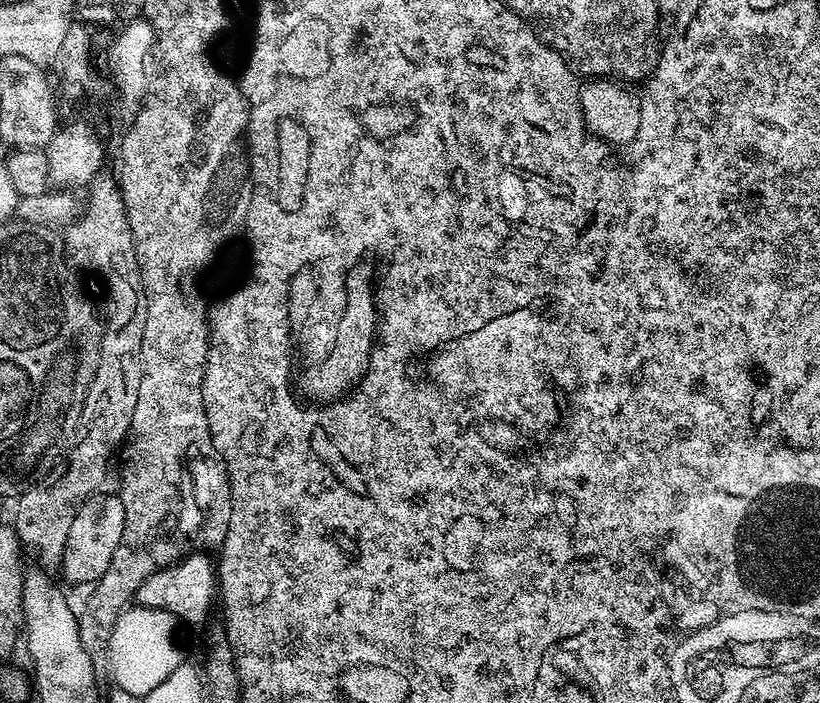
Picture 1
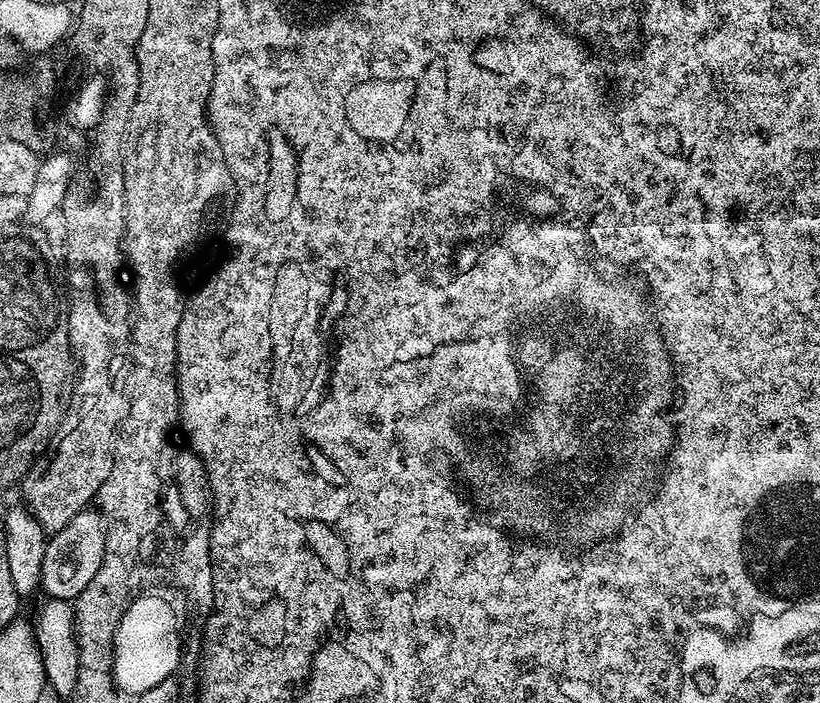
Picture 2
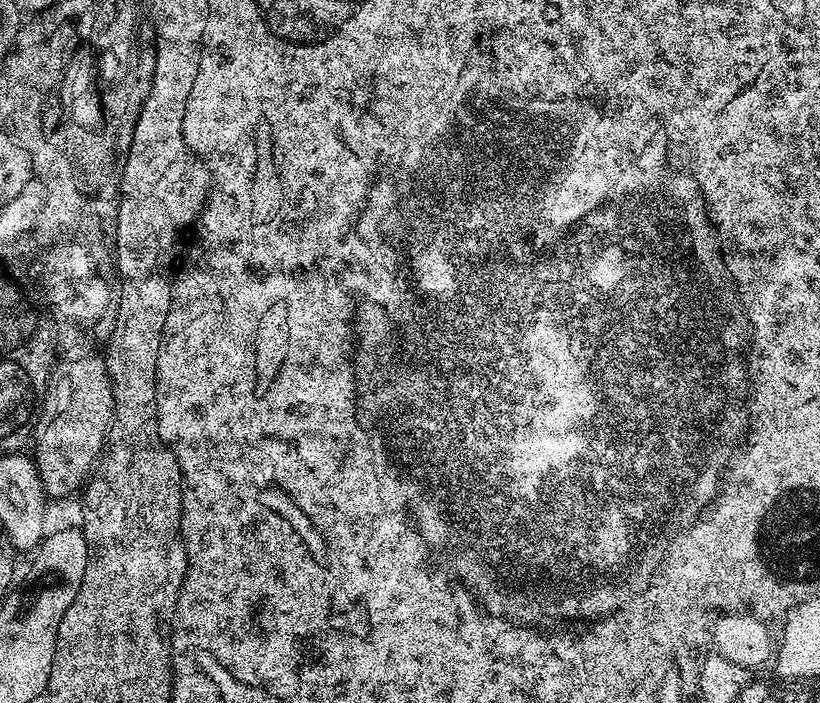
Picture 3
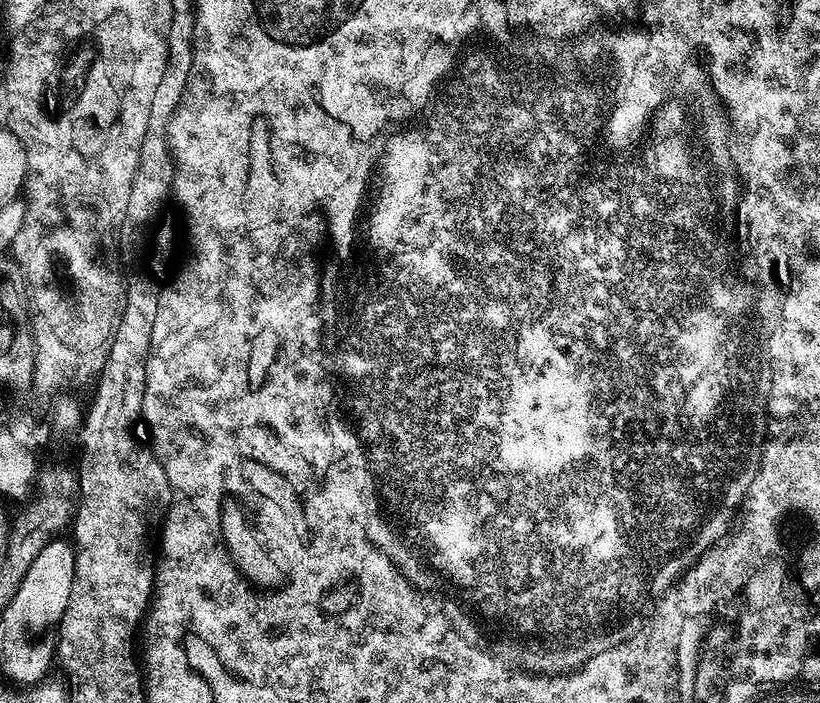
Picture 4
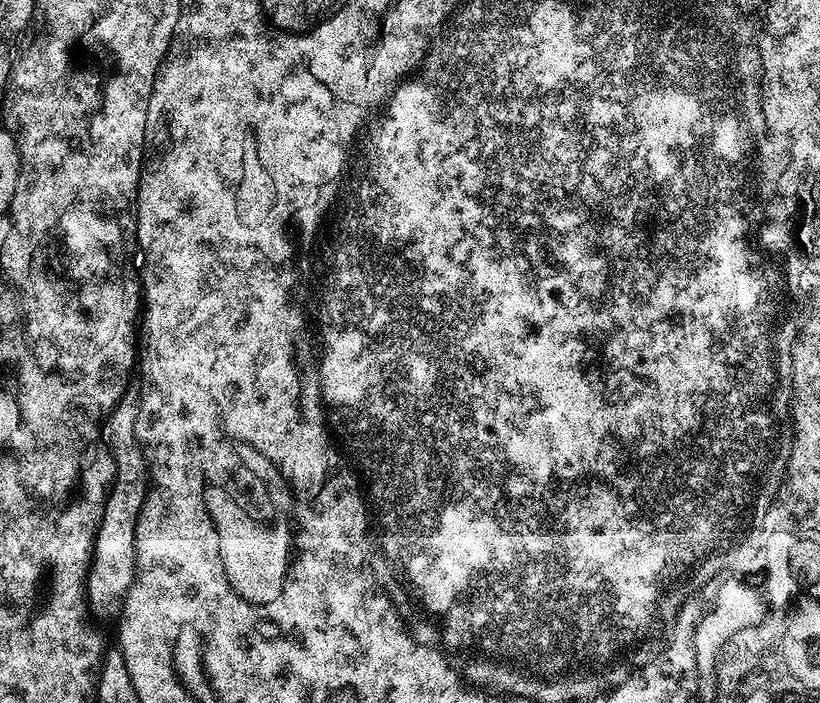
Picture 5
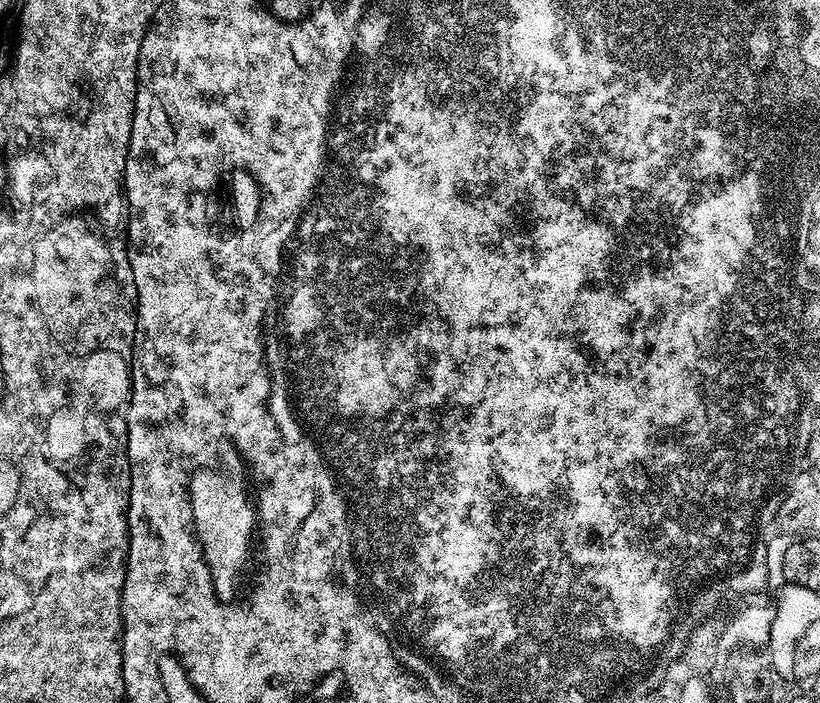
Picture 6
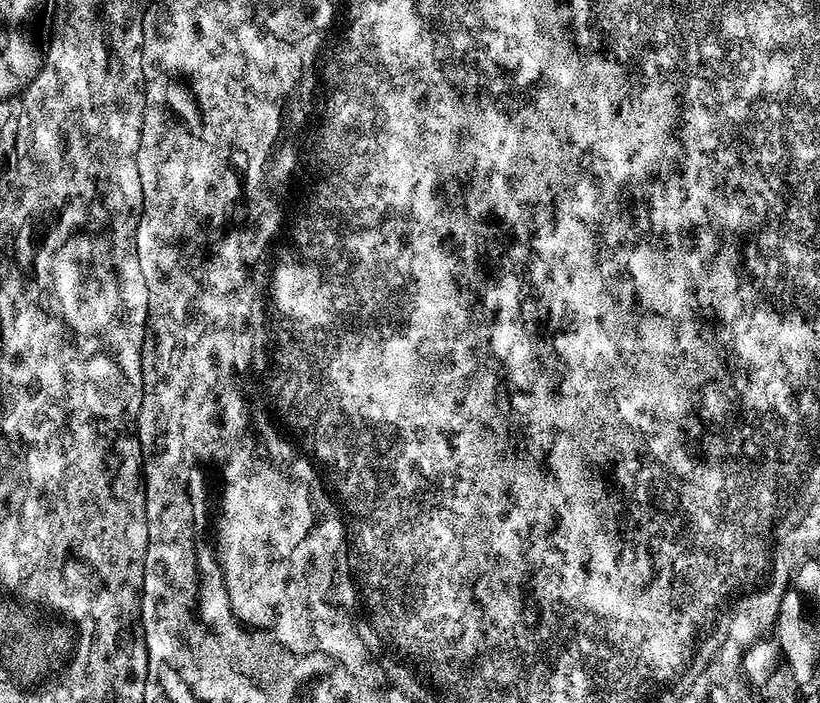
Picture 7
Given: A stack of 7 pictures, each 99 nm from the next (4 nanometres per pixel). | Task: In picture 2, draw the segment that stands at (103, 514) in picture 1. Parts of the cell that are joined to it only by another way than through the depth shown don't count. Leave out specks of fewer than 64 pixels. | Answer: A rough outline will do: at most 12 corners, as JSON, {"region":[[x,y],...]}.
{"region":[[79,512],[47,537],[40,583],[75,601],[104,561],[108,525]]}

